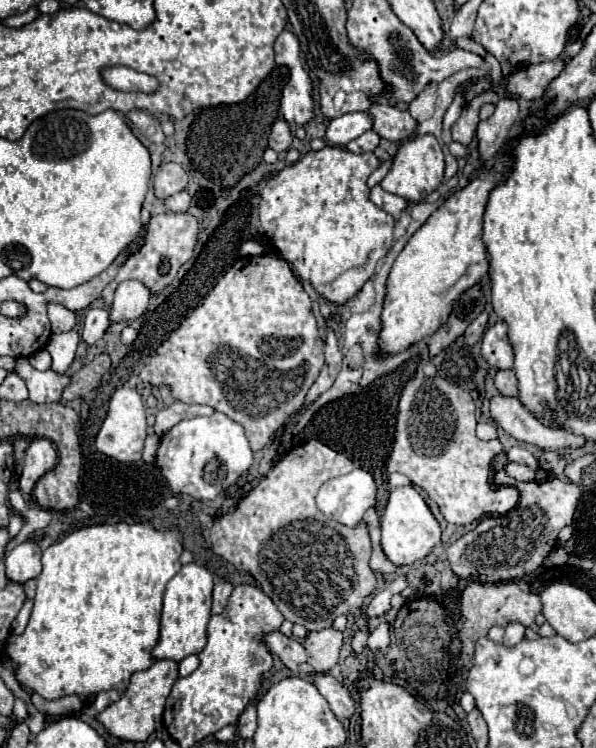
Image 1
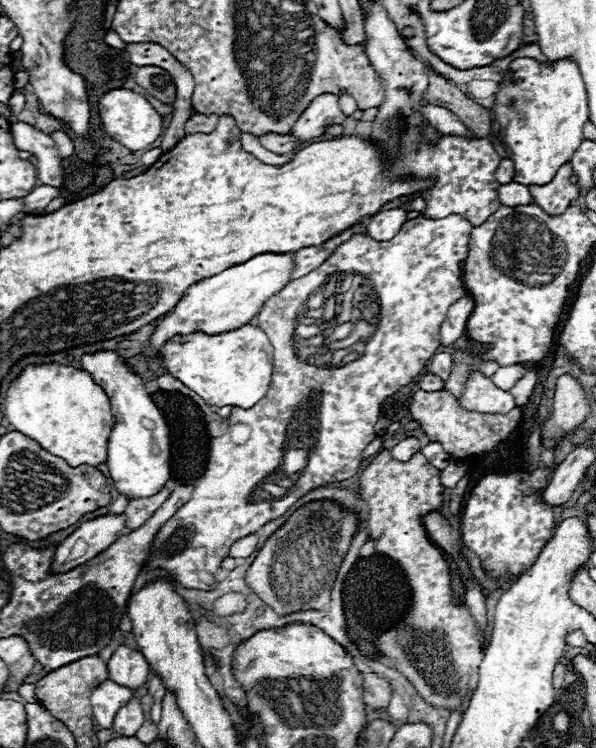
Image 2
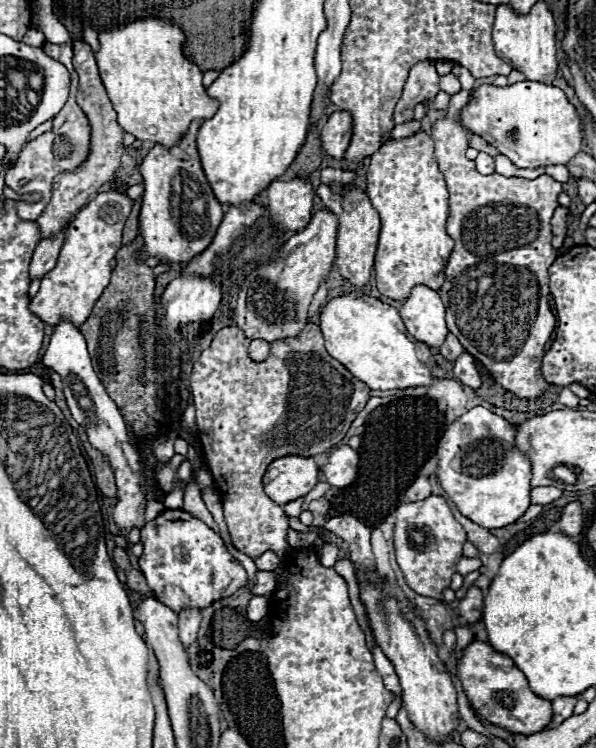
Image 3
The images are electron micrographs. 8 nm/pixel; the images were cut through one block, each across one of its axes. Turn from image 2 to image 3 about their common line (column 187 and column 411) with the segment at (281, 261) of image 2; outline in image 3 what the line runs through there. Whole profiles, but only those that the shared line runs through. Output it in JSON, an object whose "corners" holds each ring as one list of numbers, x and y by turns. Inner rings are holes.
{"corners":[[428,286,412,288,400,308,400,316,406,330,432,350,438,350,438,346,446,340,448,328,444,320,444,306,436,290,430,290]]}

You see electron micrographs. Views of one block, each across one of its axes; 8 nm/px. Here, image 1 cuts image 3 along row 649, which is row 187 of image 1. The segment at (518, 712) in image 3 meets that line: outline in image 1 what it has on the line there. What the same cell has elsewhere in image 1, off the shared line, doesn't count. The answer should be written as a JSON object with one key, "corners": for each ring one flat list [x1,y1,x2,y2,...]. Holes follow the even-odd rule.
{"corners":[[498,156,492,172,484,168,478,170,476,180,454,192,430,216,430,222,412,234,388,276,388,292,382,310,382,352,402,352,424,336,432,336,446,322,460,294,480,282,488,272,486,246,482,242,482,216,488,194,502,182,508,164,506,156]]}

